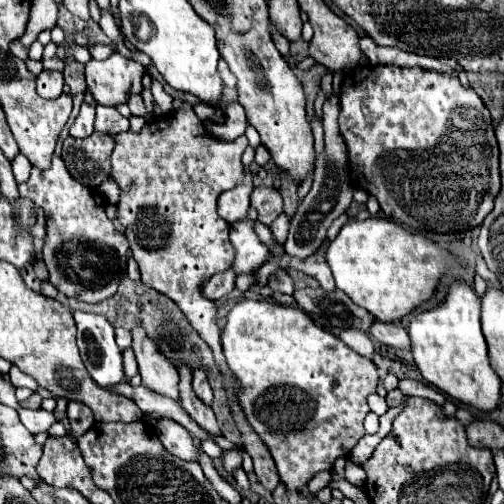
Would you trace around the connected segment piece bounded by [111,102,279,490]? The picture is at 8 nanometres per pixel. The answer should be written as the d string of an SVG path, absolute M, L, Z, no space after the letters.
M185 102L171 118L157 116L143 128L143 132L121 132L115 136L115 142L115 152L111 154L111 176L121 188L117 218L127 228L125 236L129 240L131 254L141 268L141 280L145 286L151 286L175 300L191 326L213 350L215 364L225 380L223 388L231 394L229 408L237 428L241 430L241 446L251 456L259 482L267 490L275 490L279 484L275 460L271 460L269 448L247 424L237 400L241 386L225 364L219 340L221 328L217 326L217 306L201 294L201 284L205 284L213 274L229 270L231 260L235 258L235 248L231 248L229 240L229 224L217 216L217 196L243 180L245 166L241 162L241 154L247 148L247 138L239 136L233 142L215 140L193 112L193 106Z

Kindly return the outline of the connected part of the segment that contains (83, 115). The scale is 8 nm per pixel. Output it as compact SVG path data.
M87 102L81 104L81 112L79 116L75 118L73 126L71 126L71 136L73 138L83 138L83 136L89 136L93 132L93 122L95 122L95 108L89 106Z

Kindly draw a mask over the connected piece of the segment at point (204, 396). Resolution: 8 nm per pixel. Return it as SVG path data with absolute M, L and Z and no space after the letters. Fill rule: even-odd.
M197 368L193 372L193 390L205 404L211 404L213 392L211 392L211 386L207 382L207 372L203 372L203 368Z

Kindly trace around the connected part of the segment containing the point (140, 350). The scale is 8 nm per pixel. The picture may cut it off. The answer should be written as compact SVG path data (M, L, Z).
M143 328L131 330L131 336L133 336L131 346L137 356L143 386L173 400L179 400L177 368L159 352L159 348L155 348L155 342L147 338L147 332L143 332Z

